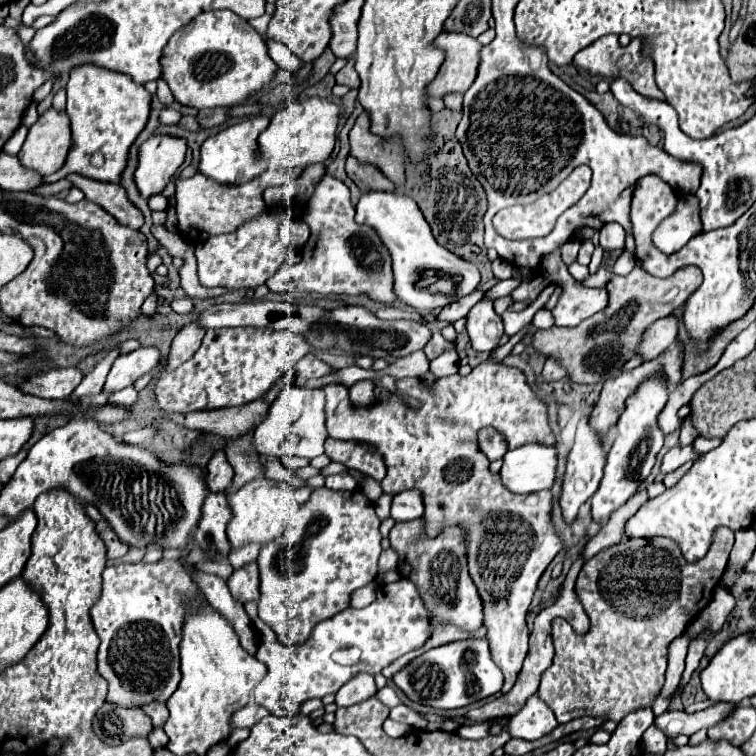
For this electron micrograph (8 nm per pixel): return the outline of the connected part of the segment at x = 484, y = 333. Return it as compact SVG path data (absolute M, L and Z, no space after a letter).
M481 299L467 315L467 333L471 339L471 347L475 351L493 351L503 337L503 321L501 317L493 311L493 303L489 299Z

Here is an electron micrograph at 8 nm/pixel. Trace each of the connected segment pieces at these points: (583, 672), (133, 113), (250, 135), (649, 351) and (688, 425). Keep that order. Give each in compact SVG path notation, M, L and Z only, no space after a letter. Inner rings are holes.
M717 527L707 555L689 563L669 537L625 539L599 551L583 565L575 593L589 615L591 627L585 635L579 635L565 619L555 619L555 657L539 685L539 697L551 707L559 723L585 715L609 715L609 719L621 721L635 709L651 707L665 683L669 645L685 633L687 623L711 601L733 543L733 531Z
M91 63L73 67L67 81L67 115L71 119L73 149L69 151L67 163L57 173L43 177L41 183L49 185L59 179L65 179L71 173L95 181L117 183L127 165L129 147L147 123L149 103L151 95L145 91L143 85L137 85L129 75L119 75L115 71L107 71ZM95 153L103 155L101 167L95 167L91 163L91 157Z
M255 115L255 117L247 117L223 131L219 131L217 135L209 137L203 145L201 145L201 163L199 163L199 171L211 179L215 179L217 183L245 183L247 179L255 179L255 175L261 175L267 169L267 161L259 159L259 145L257 145L257 137L267 129L269 119L263 115Z
M669 315L647 327L635 353L643 359L643 363L653 361L661 353L665 353L675 343L675 339L677 339L677 319Z
M687 417L687 419L683 419L683 425L681 425L681 437L679 437L679 443L693 443L695 439L699 437L699 433L697 433L697 429L693 427L693 423L691 423L691 419Z

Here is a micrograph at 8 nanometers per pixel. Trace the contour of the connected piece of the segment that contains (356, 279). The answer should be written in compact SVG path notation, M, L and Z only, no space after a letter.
M323 175L319 179L319 183L315 185L315 191L311 195L311 199L307 201L305 213L303 213L303 221L311 227L311 237L305 243L305 247L301 249L303 261L295 263L289 267L289 273L285 273L285 285L283 291L275 291L275 293L317 293L317 295L369 295L371 299L379 301L379 303L393 303L397 299L395 291L393 291L393 271L391 271L391 255L387 251L387 247L383 245L383 241L379 239L377 231L369 225L357 225L355 219L355 207L351 205L349 199L349 189L335 177L331 175Z

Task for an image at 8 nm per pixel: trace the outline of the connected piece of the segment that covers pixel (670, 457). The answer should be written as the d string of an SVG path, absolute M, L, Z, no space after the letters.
M677 445L671 451L665 453L663 457L663 465L661 465L661 473L671 473L675 469L679 469L681 465L685 465L687 461L697 461L701 459L701 453L697 453L693 449L693 445Z

